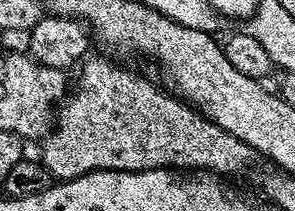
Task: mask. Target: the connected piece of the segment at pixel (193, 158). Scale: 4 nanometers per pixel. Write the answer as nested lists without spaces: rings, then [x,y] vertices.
[[[90,55],[81,62],[78,73],[78,86],[73,86],[72,92],[57,106],[56,116],[52,122],[52,128],[46,134],[42,145],[42,157],[40,163],[50,172],[51,178],[55,182],[71,181],[85,173],[96,173],[98,171],[116,171],[117,173],[139,173],[140,171],[148,171],[149,169],[173,169],[175,171],[205,171],[215,175],[227,175],[226,173],[238,173],[241,169],[246,169],[250,165],[250,160],[255,160],[256,154],[253,149],[249,149],[240,139],[236,139],[236,135],[232,135],[228,131],[224,131],[218,124],[211,121],[209,117],[198,112],[193,105],[182,100],[181,97],[173,92],[161,89],[158,85],[153,85],[146,77],[141,77],[138,73],[133,73],[130,69],[125,69],[122,65],[117,65],[117,60],[111,59],[109,56],[94,57]]]

